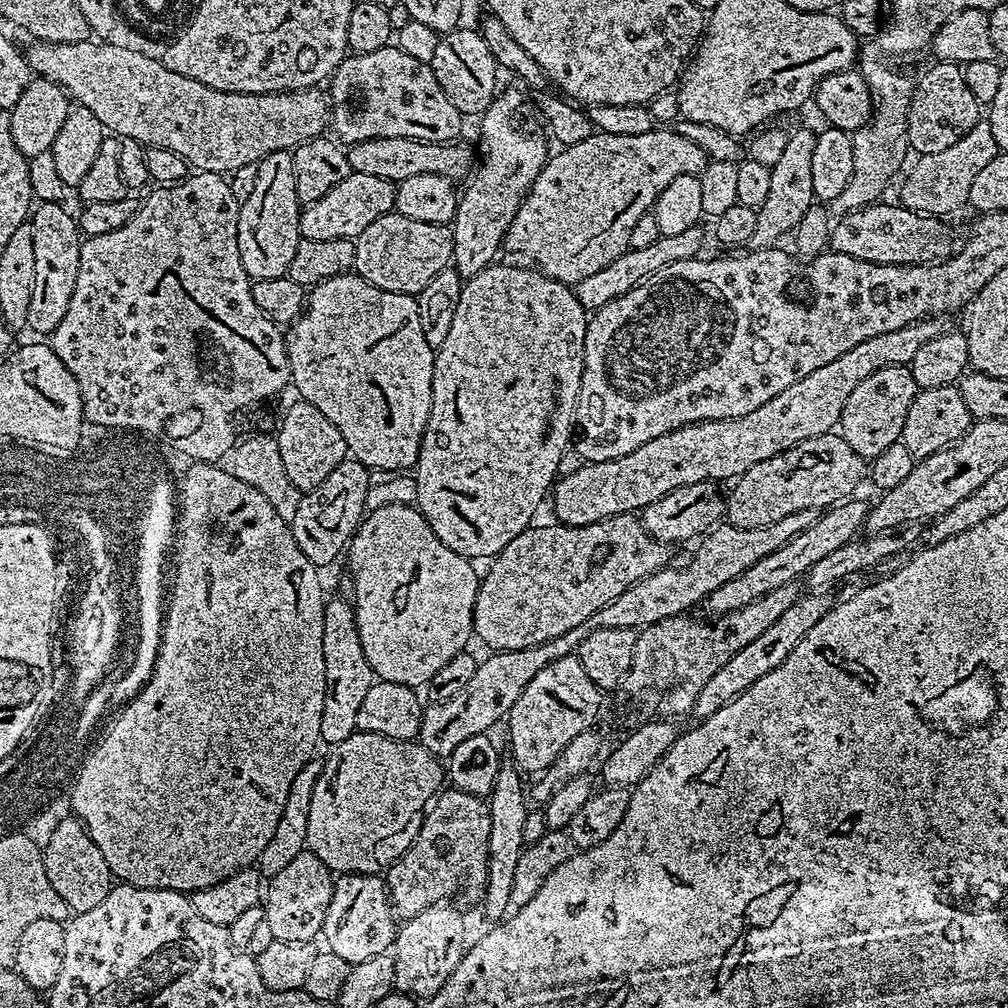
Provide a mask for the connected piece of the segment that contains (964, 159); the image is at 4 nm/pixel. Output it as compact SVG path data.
M981 122L966 134L959 142L954 142L950 150L942 150L938 154L916 156L916 165L907 169L908 177L900 188L899 203L912 212L922 212L925 216L939 216L948 218L951 212L956 212L967 205L970 186L978 173L990 162L990 158L998 155L994 142L992 125Z

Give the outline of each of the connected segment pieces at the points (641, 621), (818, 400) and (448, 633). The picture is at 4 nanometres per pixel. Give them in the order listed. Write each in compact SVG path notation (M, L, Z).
M821 509L798 510L798 514L789 514L779 522L770 522L770 526L758 526L754 530L742 530L733 524L724 522L711 529L697 543L696 553L689 558L688 564L681 568L669 566L660 568L654 574L634 582L614 602L602 606L582 626L574 626L574 630L566 630L566 634L558 634L558 638L550 638L538 646L530 646L526 650L510 650L509 652L492 652L485 660L481 659L474 670L474 676L466 683L464 689L459 690L448 701L429 703L423 709L420 717L420 735L418 742L430 754L437 758L448 758L452 751L462 742L473 739L475 735L491 733L496 723L503 721L508 712L522 698L522 690L530 686L534 674L538 670L546 670L550 662L558 658L573 655L579 649L581 642L594 630L639 630L648 628L652 624L662 622L671 616L683 616L691 613L695 604L703 605L708 595L722 582L730 582L730 578L738 578L742 570L750 570L754 562L762 562L766 554L774 554L790 538L802 534L814 522L818 522Z
M925 318L902 330L878 334L878 338L868 338L866 342L854 346L854 350L842 354L842 358L834 358L834 362L826 362L826 366L818 366L814 374L806 374L806 378L794 382L794 386L786 386L782 394L770 398L770 402L758 406L758 410L742 414L742 418L704 420L700 424L688 424L685 428L664 434L662 438L654 438L654 442L646 442L645 446L640 446L638 450L623 455L622 458L606 462L584 462L584 465L574 472L565 471L550 492L550 505L552 504L553 510L556 511L555 519L561 524L586 526L611 516L636 514L674 489L700 482L737 479L751 466L758 466L758 462L774 458L774 454L782 454L810 438L826 435L839 425L842 406L846 406L846 398L854 394L854 386L858 386L862 378L870 378L870 374L883 368L911 365L918 349L940 335L941 325L936 324L939 323L935 319Z
M392 504L383 505L381 509L374 509L365 515L360 521L360 525L356 527L356 533L348 541L346 549L346 561L348 560L348 572L352 575L352 596L350 595L350 603L354 614L356 615L356 626L358 628L358 638L362 644L362 654L366 656L366 662L370 662L372 674L376 680L385 680L386 682L398 682L404 684L408 688L419 689L425 686L434 678L435 674L442 666L446 666L455 655L465 651L469 647L468 639L473 639L472 631L472 615L474 614L474 602L476 595L480 589L481 577L476 576L477 565L469 560L467 556L462 554L454 554L454 550L450 550L450 546L446 546L446 542L442 542L442 538L438 538L438 534L434 534L434 530L430 530L430 526L426 522L426 518L420 509L411 504Z

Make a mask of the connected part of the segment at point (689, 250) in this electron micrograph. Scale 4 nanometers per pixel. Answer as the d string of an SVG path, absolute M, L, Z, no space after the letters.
M697 226L690 230L685 230L683 234L674 234L673 236L657 235L656 240L649 242L645 248L629 247L627 252L623 252L610 266L604 266L595 274L590 274L587 278L582 278L574 286L577 298L582 302L584 311L591 314L597 312L602 306L614 302L614 298L622 298L634 286L638 286L646 278L650 278L662 266L670 266L674 262L683 260L695 260L701 255L700 247L704 244L703 227Z

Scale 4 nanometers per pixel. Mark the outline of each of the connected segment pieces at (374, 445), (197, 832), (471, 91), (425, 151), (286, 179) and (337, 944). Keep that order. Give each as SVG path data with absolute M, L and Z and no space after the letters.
M345 274L328 278L315 285L307 293L306 303L300 319L294 325L296 336L289 335L286 343L288 346L288 361L290 362L290 374L292 375L290 384L296 387L296 396L299 399L310 402L310 406L318 406L334 426L338 426L338 434L346 442L351 459L362 462L369 470L376 468L380 474L400 474L405 470L412 470L416 467L416 459L420 453L420 443L424 437L424 431L430 418L430 402L432 401L432 383L434 382L434 362L436 353L426 342L422 335L422 318L418 318L418 302L416 296L407 296L401 292L391 292L382 290L370 282L363 280L361 276L355 274Z
M192 462L187 466L189 468L185 470L180 484L178 480L178 515L175 517L176 537L174 540L176 569L172 572L172 593L170 591L167 593L166 607L163 609L160 648L157 650L156 664L153 666L152 676L145 681L142 689L116 712L118 713L117 716L109 722L108 729L101 734L100 741L92 748L92 753L88 752L83 757L82 763L75 773L74 783L70 788L70 808L75 819L79 820L84 825L84 829L88 831L94 846L98 846L98 850L102 850L102 854L106 858L106 866L110 866L113 877L117 881L133 884L139 888L161 888L162 890L174 890L175 892L191 894L210 886L214 882L222 882L238 870L251 868L259 861L262 850L266 850L266 842L270 842L270 838L274 838L278 818L282 818L282 810L286 806L288 791L294 782L294 778L298 778L298 770L302 770L302 766L306 766L309 760L317 755L316 744L321 743L322 702L326 702L326 662L322 659L322 622L324 621L326 595L324 596L324 588L320 585L321 573L316 565L310 562L310 558L306 558L306 554L302 554L302 550L298 550L298 542L294 542L294 534L290 524L275 512L270 502L258 490L232 476L227 467L217 466L212 462Z
M461 26L452 32L443 33L434 50L431 66L434 70L434 78L438 78L438 86L442 86L442 90L446 90L446 98L450 98L450 102L454 102L461 117L479 118L483 116L484 111L490 107L498 95L496 59L494 54L490 54L486 42L480 37L480 33L475 27Z
M370 138L351 145L347 153L352 171L358 174L374 174L374 178L386 178L393 182L405 180L414 174L436 174L456 182L459 176L467 177L474 164L473 149L471 152L466 145L459 144L431 144L414 138Z
M275 152L257 164L257 178L250 198L238 214L238 254L252 280L278 278L288 274L294 250L300 245L300 199L294 190L292 152Z
M344 874L333 883L330 894L330 906L326 910L326 922L322 940L325 940L327 951L338 954L338 958L346 958L348 964L366 962L374 958L374 954L389 951L396 937L398 927L397 917L394 915L392 905L388 898L388 890L383 879L376 874Z

